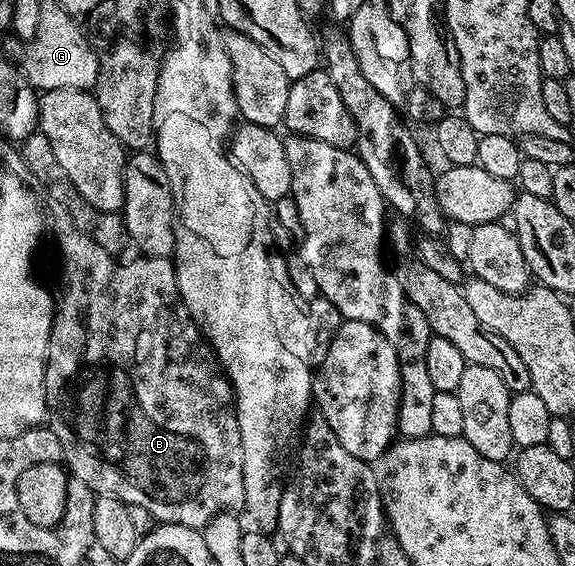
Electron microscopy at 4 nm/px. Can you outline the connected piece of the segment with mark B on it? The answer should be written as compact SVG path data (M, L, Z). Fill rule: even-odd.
M46 199L43 204L43 212L47 217L48 231L49 228L53 231L53 240L57 243L58 254L61 255L61 285L55 288L55 311L53 314L53 325L51 326L51 338L49 339L49 353L45 359L45 407L47 409L48 427L52 428L61 443L64 467L66 469L69 467L68 471L71 475L79 478L79 482L86 484L97 496L114 496L122 500L124 504L144 506L145 509L151 510L154 521L163 524L182 524L188 528L201 530L211 522L211 518L217 516L218 512L233 512L240 509L245 502L245 495L243 494L243 442L241 441L241 431L237 421L237 406L233 395L233 386L229 383L229 378L225 375L221 363L217 361L217 355L213 352L213 347L202 336L201 331L197 328L197 323L191 318L191 314L187 314L187 306L183 306L181 295L179 294L179 286L177 285L177 271L173 268L172 259L168 256L147 256L141 254L136 257L138 260L129 260L125 265L121 265L117 261L120 259L114 253L103 250L103 246L99 246L99 242L95 242L95 238L91 238L78 230L71 218L71 214L67 214L67 210L62 204Z

